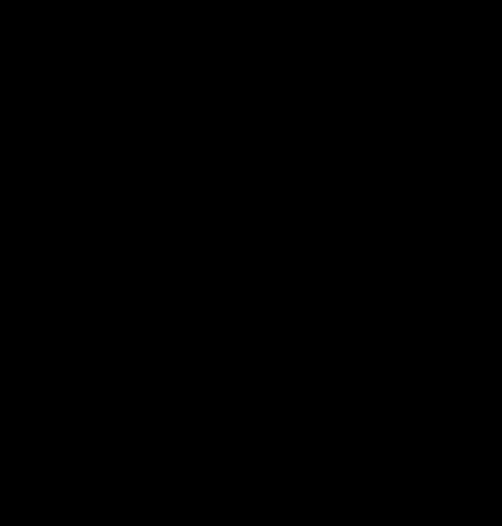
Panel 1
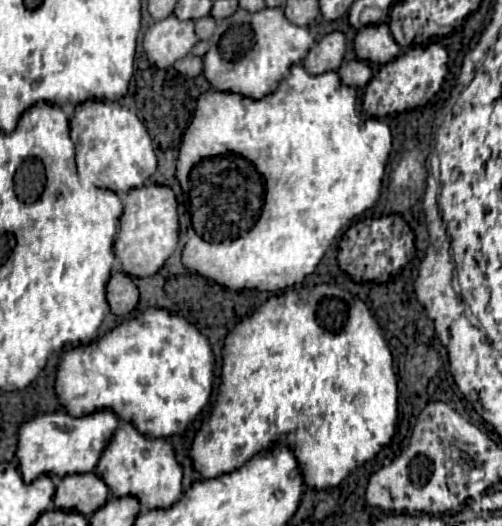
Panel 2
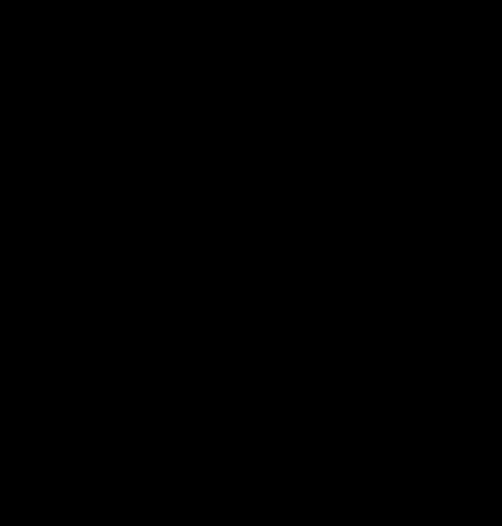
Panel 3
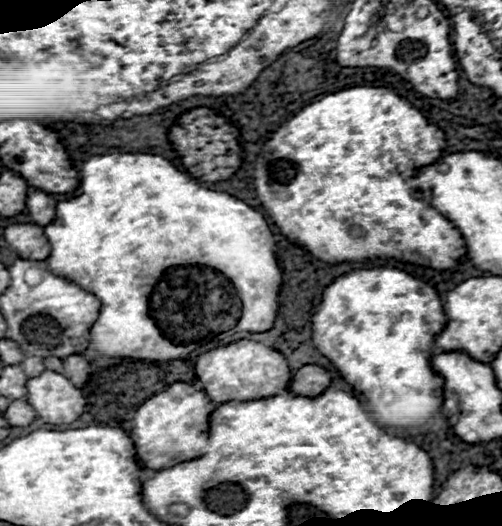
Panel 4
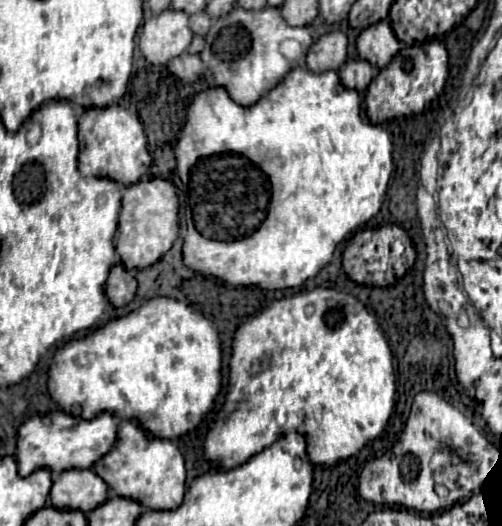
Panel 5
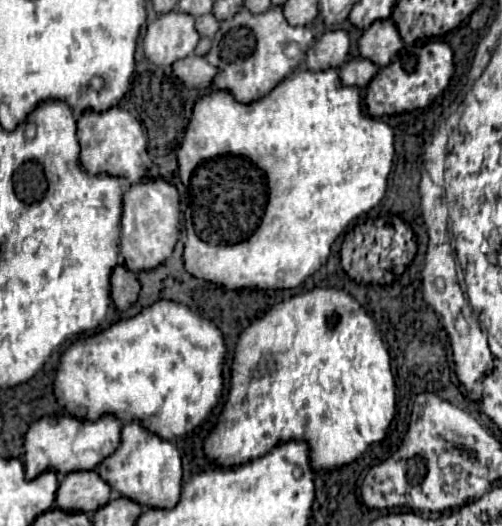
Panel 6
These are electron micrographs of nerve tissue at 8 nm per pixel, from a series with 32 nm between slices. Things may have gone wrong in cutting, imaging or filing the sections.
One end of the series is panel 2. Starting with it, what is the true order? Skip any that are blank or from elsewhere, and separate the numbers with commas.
2, 4, 5, 6

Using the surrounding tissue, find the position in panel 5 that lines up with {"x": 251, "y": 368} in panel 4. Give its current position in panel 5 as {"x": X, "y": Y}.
{"x": 147, "y": 233}

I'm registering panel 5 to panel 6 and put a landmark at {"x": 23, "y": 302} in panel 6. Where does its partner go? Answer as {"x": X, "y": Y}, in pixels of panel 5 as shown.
{"x": 18, "y": 302}

